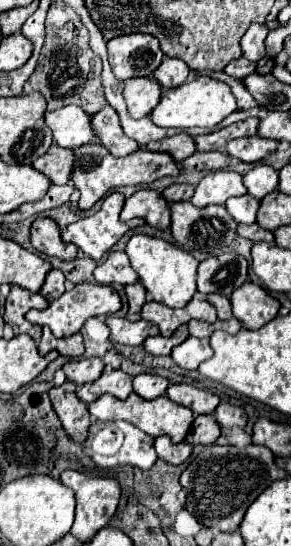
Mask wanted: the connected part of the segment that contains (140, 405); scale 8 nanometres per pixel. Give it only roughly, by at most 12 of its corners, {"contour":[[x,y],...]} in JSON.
{"contour":[[103,394],[89,406],[99,422],[127,420],[181,442],[193,412],[167,396]]}

